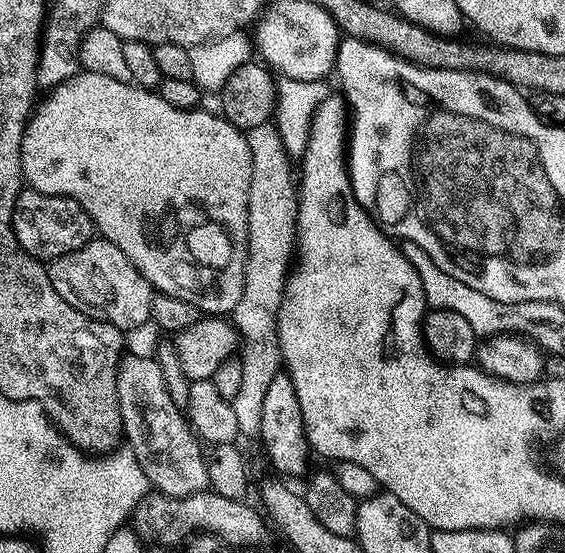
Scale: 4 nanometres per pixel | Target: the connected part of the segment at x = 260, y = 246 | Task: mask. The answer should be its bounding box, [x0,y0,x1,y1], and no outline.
[230,122,298,438]

